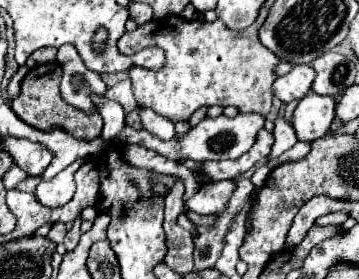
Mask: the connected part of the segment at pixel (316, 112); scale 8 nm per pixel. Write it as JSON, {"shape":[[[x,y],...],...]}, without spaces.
{"shape":[[[306,94],[298,108],[294,110],[292,126],[296,130],[298,140],[314,142],[330,130],[330,124],[334,120],[334,98],[332,96],[320,96],[320,94]]]}

